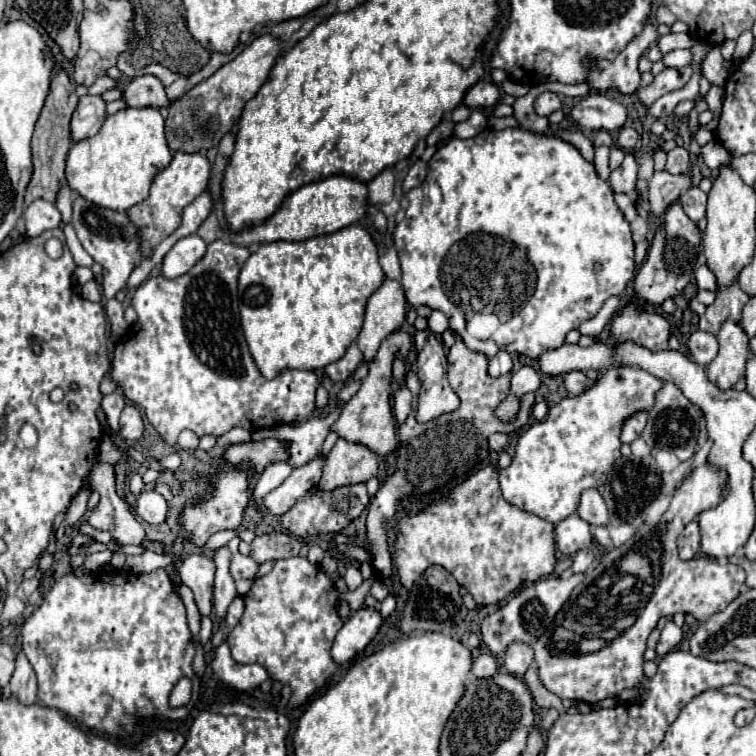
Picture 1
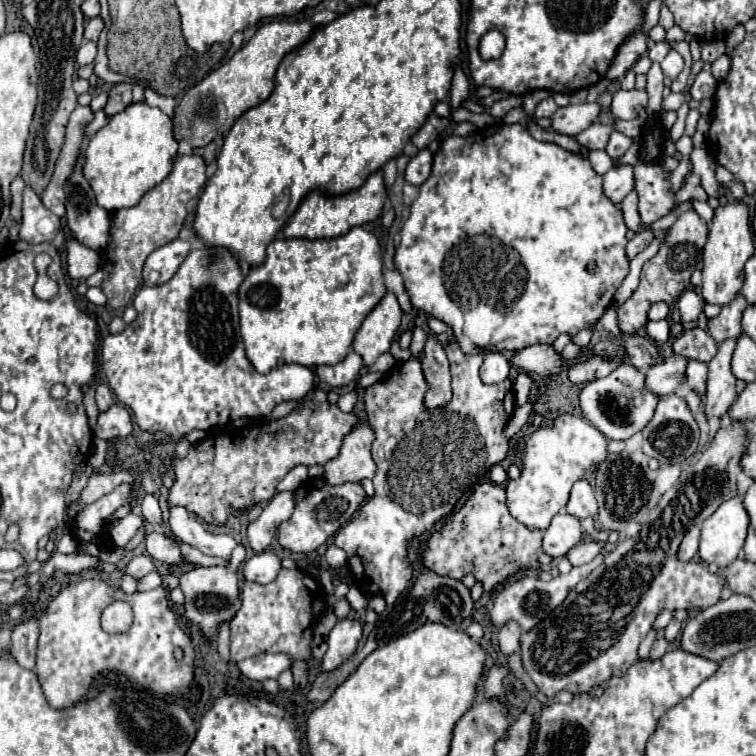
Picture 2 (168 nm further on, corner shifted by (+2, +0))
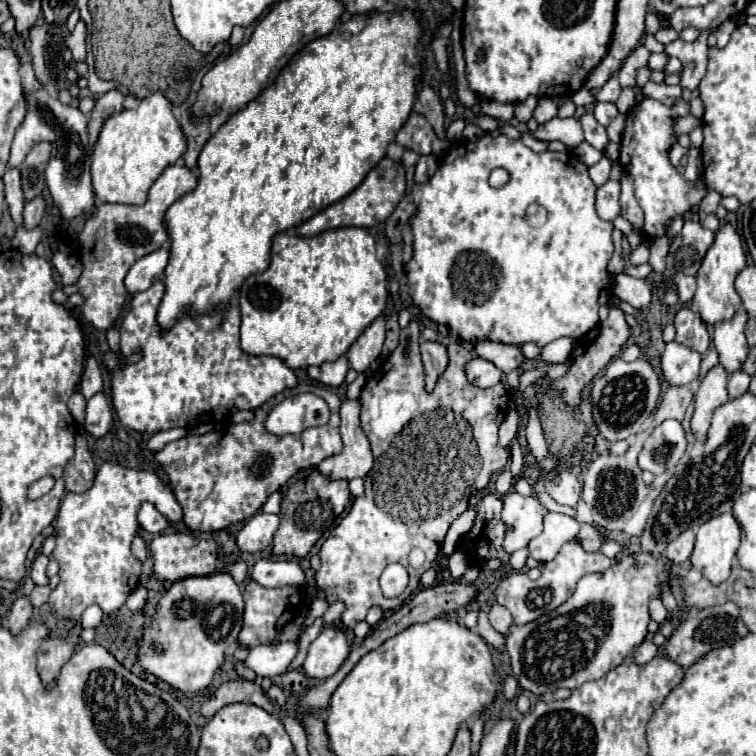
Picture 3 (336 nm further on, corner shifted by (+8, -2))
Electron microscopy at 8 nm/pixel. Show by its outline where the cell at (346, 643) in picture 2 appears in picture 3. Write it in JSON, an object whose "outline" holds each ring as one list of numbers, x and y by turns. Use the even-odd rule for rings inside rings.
{"outline":[[326,627,316,641,312,641,306,661,302,665,304,673,314,679,332,677,350,653,348,639,340,627]]}

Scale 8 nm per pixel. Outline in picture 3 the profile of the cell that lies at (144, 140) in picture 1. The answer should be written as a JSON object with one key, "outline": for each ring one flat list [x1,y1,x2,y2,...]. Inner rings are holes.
{"outline":[[152,93,142,99,136,109,124,109,112,115,92,149,92,189,102,203,122,203,122,205,142,205,150,185,158,175,172,163,178,161,186,151,186,137,172,115,172,105,162,93]]}

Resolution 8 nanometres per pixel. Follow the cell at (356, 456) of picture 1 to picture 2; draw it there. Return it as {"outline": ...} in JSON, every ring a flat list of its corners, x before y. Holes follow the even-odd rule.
{"outline":[[360,421,354,429,344,437,340,455,324,465,324,479,330,485,342,485,348,481,372,479,376,475,376,463,370,455,370,447,374,441,374,429]]}

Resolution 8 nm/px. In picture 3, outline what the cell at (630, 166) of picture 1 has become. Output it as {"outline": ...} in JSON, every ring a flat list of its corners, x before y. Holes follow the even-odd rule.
{"outline":[[608,179,596,191,596,211,602,219,614,221,620,215,620,181]]}

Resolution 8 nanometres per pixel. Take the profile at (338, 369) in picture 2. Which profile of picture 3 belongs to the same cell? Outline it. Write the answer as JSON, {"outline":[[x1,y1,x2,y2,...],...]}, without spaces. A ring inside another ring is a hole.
{"outline":[[340,357,338,361,332,361,332,363,322,363,318,367,308,367,308,375,314,381,320,381,328,387,342,385,346,379,346,371,348,371,348,359,346,357]]}

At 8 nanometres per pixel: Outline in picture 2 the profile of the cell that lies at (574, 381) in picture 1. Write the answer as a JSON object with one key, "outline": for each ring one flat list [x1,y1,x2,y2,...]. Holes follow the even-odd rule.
{"outline":[[622,363,616,371,612,371,608,377,590,381,580,391,580,407,586,415,586,419,608,439,628,439,634,433,642,431,646,423,652,419,654,409,658,405,658,397,646,389,646,375,644,371,636,369,630,363]]}

